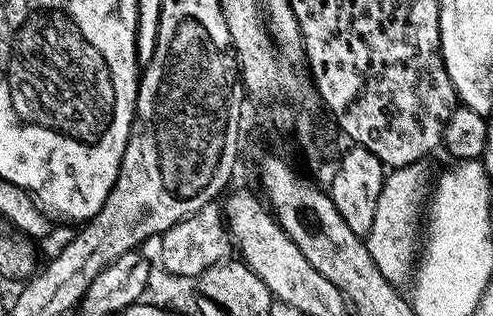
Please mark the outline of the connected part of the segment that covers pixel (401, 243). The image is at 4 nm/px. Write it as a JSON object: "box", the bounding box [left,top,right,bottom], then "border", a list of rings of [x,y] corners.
{"box":[366,162,429,286],"border":[[[421,162],[410,166],[395,167],[385,175],[380,196],[377,198],[376,212],[373,214],[372,228],[366,235],[367,249],[378,266],[378,270],[389,283],[395,286],[402,286],[405,281],[407,283],[414,270],[412,222],[428,190],[429,180],[425,166],[426,164]]]}

